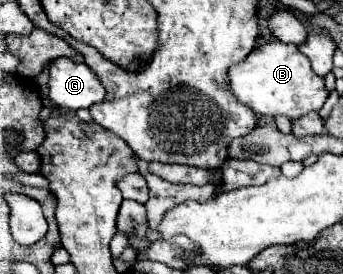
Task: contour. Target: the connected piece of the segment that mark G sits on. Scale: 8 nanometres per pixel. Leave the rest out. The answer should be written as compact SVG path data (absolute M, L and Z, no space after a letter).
M56 59L50 63L50 81L48 97L56 107L82 109L100 103L106 95L98 77L84 65L74 63L72 59Z

